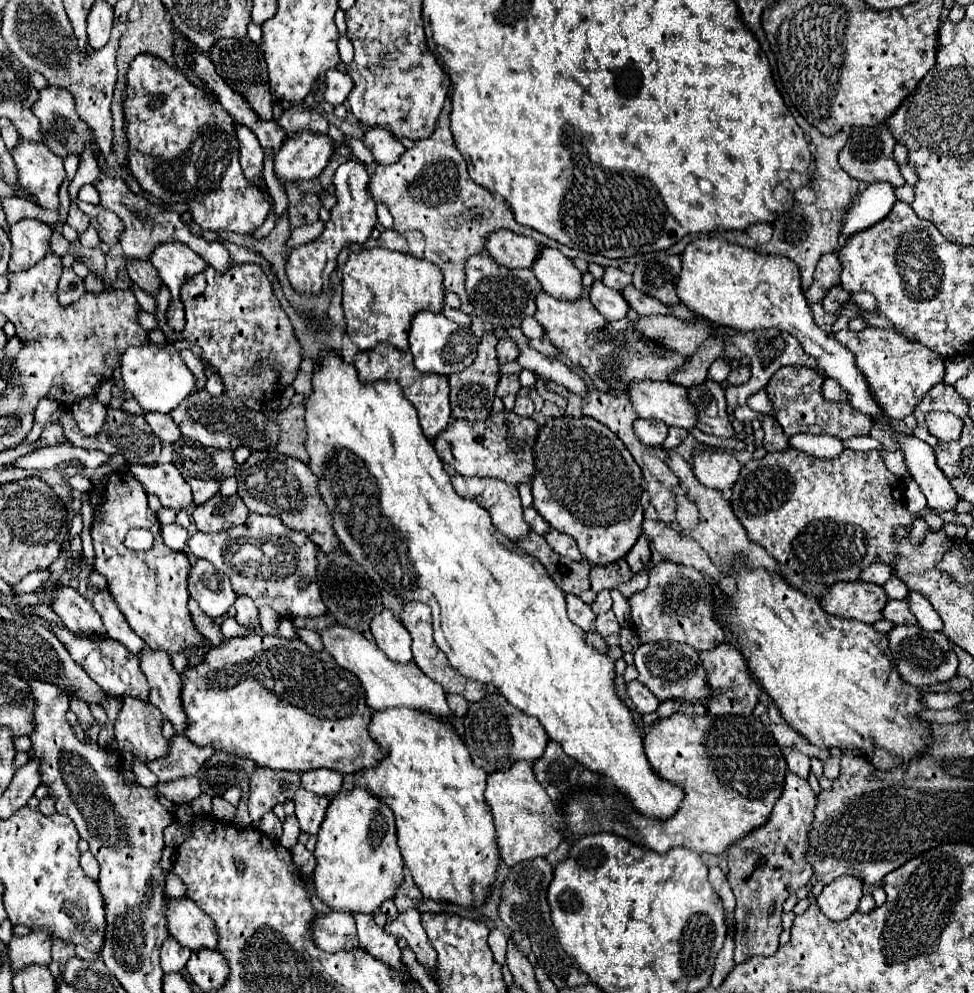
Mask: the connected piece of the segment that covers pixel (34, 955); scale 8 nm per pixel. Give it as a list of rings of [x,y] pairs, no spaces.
[[[31,932],[27,936],[13,936],[9,942],[9,958],[13,972],[31,962],[49,964],[51,962],[51,932]]]

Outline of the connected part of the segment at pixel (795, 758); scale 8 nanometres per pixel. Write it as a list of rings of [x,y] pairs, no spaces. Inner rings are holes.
[[[783,748],[785,756],[787,756],[787,766],[791,774],[797,774],[799,778],[807,780],[809,772],[811,772],[811,760],[807,756],[803,756],[801,752],[791,752],[791,748]]]

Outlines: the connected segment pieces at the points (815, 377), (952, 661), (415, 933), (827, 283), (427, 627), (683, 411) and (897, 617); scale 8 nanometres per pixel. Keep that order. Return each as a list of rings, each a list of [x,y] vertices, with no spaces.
[[[783,366],[775,372],[767,384],[767,394],[775,404],[775,420],[783,428],[787,436],[795,436],[799,432],[809,434],[829,434],[839,440],[847,440],[853,436],[867,436],[871,430],[871,416],[861,414],[849,404],[827,404],[821,396],[823,378],[805,366]]]
[[[897,626],[889,634],[889,650],[903,680],[927,690],[935,682],[947,682],[957,672],[957,654],[943,632],[927,632],[919,626]]]
[[[409,908],[407,912],[399,914],[391,924],[385,926],[387,932],[401,936],[407,940],[409,948],[415,952],[417,962],[429,972],[435,974],[437,968],[437,952],[433,950],[423,926],[421,926],[421,914],[413,908]]]
[[[835,254],[823,256],[823,260],[819,260],[817,270],[813,274],[813,284],[805,292],[807,304],[821,302],[823,296],[827,294],[827,290],[833,288],[833,286],[837,286],[841,282],[839,274],[841,274],[841,262],[839,262],[839,258]]]
[[[407,602],[399,614],[403,626],[409,630],[411,638],[413,638],[413,660],[415,664],[419,666],[419,670],[429,676],[431,680],[435,680],[437,684],[443,686],[443,690],[447,694],[461,694],[467,702],[477,702],[481,700],[483,696],[495,692],[495,686],[489,686],[489,684],[481,684],[481,682],[475,682],[475,680],[469,680],[465,676],[461,676],[453,666],[447,664],[447,656],[437,648],[435,640],[433,640],[433,628],[431,628],[431,612],[425,604],[419,604],[419,602]]]
[[[643,382],[631,384],[629,398],[641,418],[661,420],[667,426],[691,430],[697,422],[697,410],[687,398],[687,388],[679,384]]]
[[[889,600],[883,616],[895,624],[917,624],[917,618],[913,616],[913,612],[909,610],[909,600]]]

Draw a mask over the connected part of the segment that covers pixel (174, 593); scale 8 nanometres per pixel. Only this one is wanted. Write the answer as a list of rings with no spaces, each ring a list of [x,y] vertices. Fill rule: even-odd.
[[[113,472],[107,482],[107,520],[95,524],[91,530],[95,544],[95,570],[107,578],[107,588],[115,598],[119,610],[127,618],[137,636],[145,640],[151,650],[163,650],[167,654],[187,652],[187,666],[195,668],[207,656],[211,644],[199,632],[195,632],[191,612],[187,608],[189,590],[187,574],[191,564],[185,554],[169,550],[159,534],[159,520],[147,504],[147,492],[143,486],[125,472]],[[131,528],[147,528],[153,532],[155,542],[147,552],[133,552],[123,546],[125,534]]]

